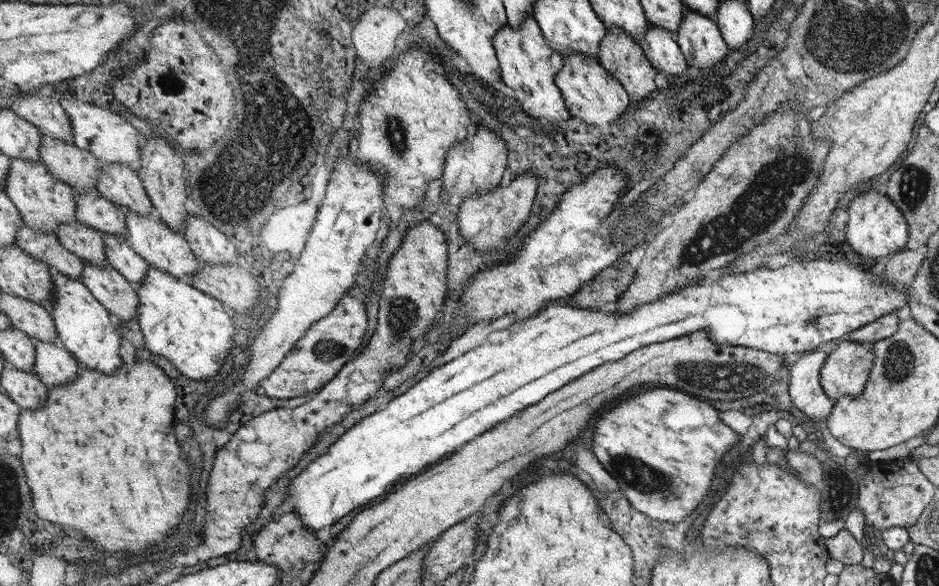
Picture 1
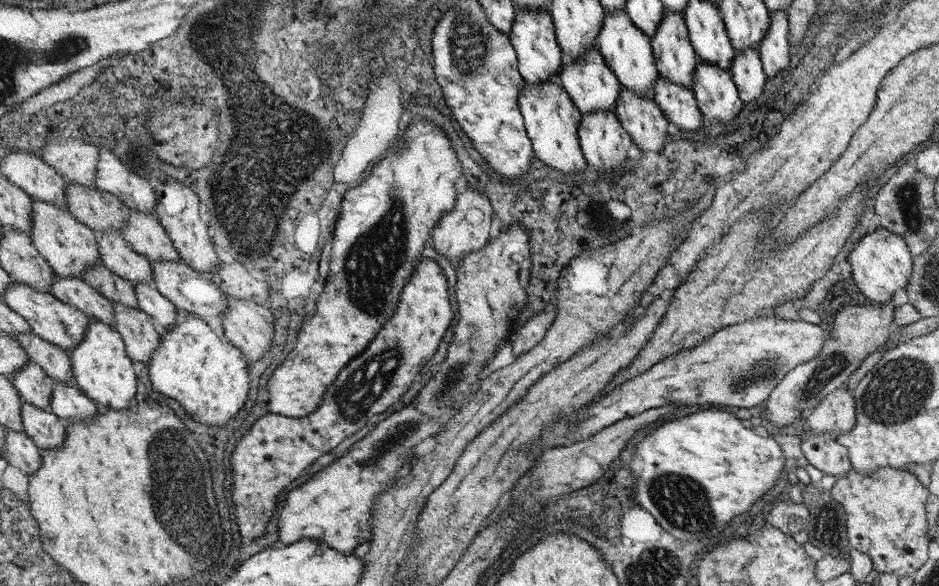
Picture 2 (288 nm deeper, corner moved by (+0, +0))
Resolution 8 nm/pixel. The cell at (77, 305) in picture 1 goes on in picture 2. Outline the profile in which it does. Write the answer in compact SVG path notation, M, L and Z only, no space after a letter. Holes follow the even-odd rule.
M89 318L89 326L85 332L83 342L73 350L67 352L73 364L73 374L75 374L75 386L89 396L97 408L113 408L113 410L123 410L129 408L131 398L135 396L135 372L131 368L127 350L123 350L117 330L105 322L99 322L97 318Z

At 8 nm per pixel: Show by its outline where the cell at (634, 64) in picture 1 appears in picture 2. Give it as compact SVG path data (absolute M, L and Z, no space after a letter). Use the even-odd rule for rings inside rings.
M621 84L613 112L621 120L621 126L629 132L629 138L633 138L635 146L641 146L645 152L663 152L667 120L653 96L643 98Z

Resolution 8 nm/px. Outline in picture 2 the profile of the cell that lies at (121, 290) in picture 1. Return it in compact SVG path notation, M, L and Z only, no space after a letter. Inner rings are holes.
M111 302L111 306L115 310L113 328L121 332L127 344L127 356L131 356L135 364L147 364L161 344L161 332L153 318L139 308L129 308L119 302Z

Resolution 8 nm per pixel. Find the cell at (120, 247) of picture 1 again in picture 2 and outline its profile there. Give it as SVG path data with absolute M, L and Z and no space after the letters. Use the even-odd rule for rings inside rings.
M135 282L135 294L137 294L137 308L153 318L159 332L175 324L175 318L177 318L175 304L169 302L161 292L157 292L153 282L147 282L147 284Z

